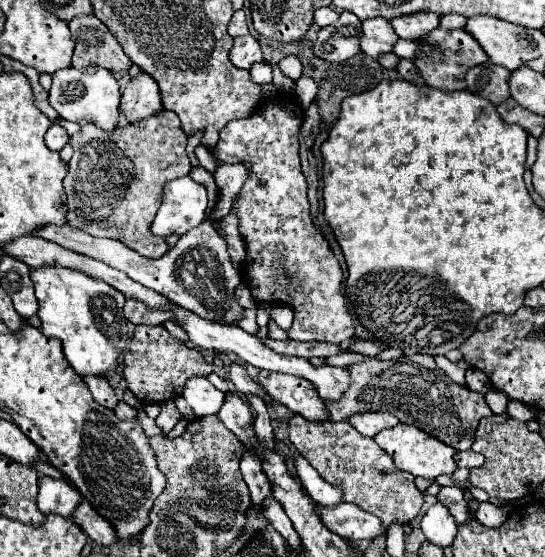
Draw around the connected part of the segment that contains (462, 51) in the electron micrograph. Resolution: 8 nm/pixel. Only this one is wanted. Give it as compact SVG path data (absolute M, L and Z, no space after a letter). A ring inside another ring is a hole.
M436 27L430 33L424 33L420 37L420 51L414 57L414 67L422 75L426 85L434 89L442 89L442 91L460 91L460 89L466 89L464 75L468 73L468 69L486 61L488 57L484 49L466 29Z

